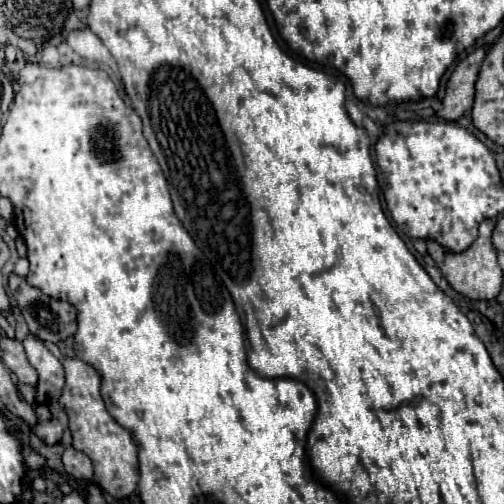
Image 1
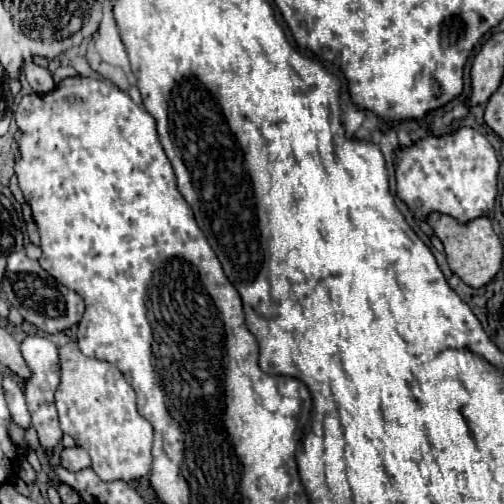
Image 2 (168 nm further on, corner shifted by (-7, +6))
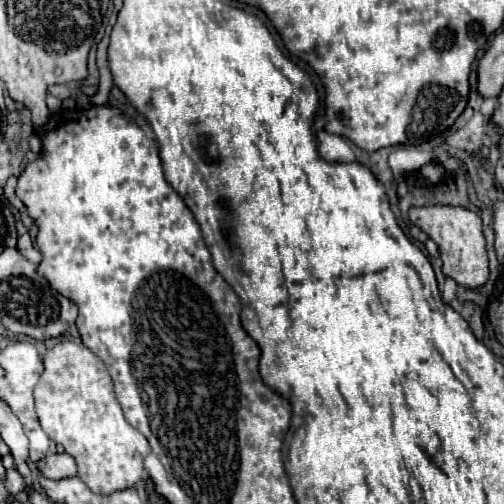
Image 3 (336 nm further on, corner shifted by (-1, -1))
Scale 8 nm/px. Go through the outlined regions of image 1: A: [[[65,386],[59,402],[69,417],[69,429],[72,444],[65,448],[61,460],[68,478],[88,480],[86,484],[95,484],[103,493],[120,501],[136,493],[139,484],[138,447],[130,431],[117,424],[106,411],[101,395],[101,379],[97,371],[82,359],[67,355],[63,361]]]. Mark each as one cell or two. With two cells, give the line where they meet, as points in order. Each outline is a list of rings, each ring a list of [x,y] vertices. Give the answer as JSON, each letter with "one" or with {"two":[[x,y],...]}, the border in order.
{"A":{"two":[[71,446],[79,449],[91,461],[94,472],[92,483]]}}

